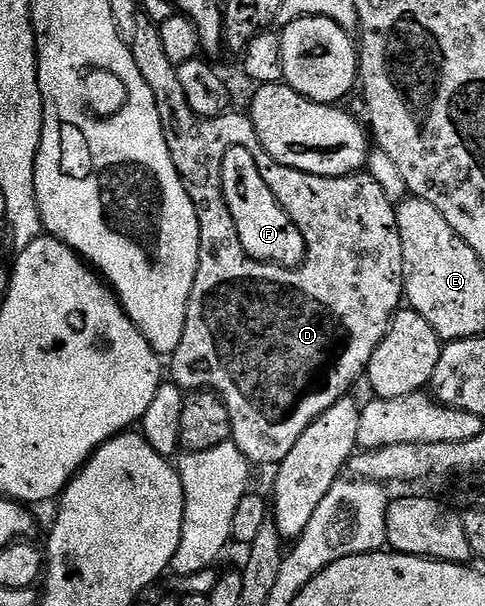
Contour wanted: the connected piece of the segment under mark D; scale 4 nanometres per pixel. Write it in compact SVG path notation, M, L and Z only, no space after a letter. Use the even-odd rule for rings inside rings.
M141 16L138 20L138 29L134 35L134 40L131 42L132 55L134 56L134 64L138 64L138 72L142 72L142 80L146 80L146 84L150 84L150 92L154 92L156 97L156 103L158 104L158 116L162 116L162 128L164 129L164 135L166 136L166 144L170 148L170 156L174 160L174 168L178 168L178 176L182 180L182 184L186 188L186 192L190 196L190 200L195 206L195 212L198 216L199 222L199 266L198 272L195 274L194 288L190 292L190 304L188 305L188 311L186 312L186 328L178 336L180 342L176 346L176 351L172 354L172 374L170 374L171 381L175 382L181 390L185 392L191 392L193 390L212 390L215 394L218 394L220 398L226 404L226 408L230 412L230 420L232 421L232 441L236 443L236 447L248 457L249 463L256 464L261 462L264 466L269 468L275 467L282 460L286 460L286 456L290 456L290 451L293 450L294 444L298 444L298 440L302 436L302 432L306 432L306 428L310 428L310 424L314 420L318 420L318 416L322 416L322 412L326 412L326 408L330 408L340 398L345 397L349 393L348 390L356 381L365 377L368 365L370 364L374 352L378 348L378 344L382 340L382 336L386 336L388 331L388 325L392 323L392 316L397 310L401 309L402 299L404 298L404 261L402 260L402 240L400 239L400 229L398 228L398 220L396 219L396 206L393 202L388 199L386 192L382 192L382 184L378 184L378 180L374 180L371 174L367 172L357 172L354 174L347 174L341 178L327 178L326 176L314 176L312 173L300 172L298 169L292 169L288 165L279 164L278 160L274 160L268 152L266 152L263 144L260 142L260 136L257 133L257 129L254 128L253 120L251 115L247 113L236 114L237 112L229 112L218 116L217 118L200 118L196 115L190 107L186 104L186 96L182 92L182 84L178 80L178 72L176 66L170 64L170 59L166 56L164 45L162 45L162 36L160 35L160 28L156 26L147 17ZM232 146L240 146L250 151L251 155L254 156L254 160L257 161L258 172L262 175L262 180L265 180L266 184L269 185L270 190L273 192L275 198L280 204L282 204L284 211L294 220L296 227L302 232L304 243L308 249L308 254L304 257L304 262L301 266L295 268L289 268L287 266L274 266L270 262L262 262L254 260L248 253L242 248L241 241L238 238L238 230L234 225L234 218L230 213L229 205L226 204L225 193L222 191L222 160L225 159L226 152Z

